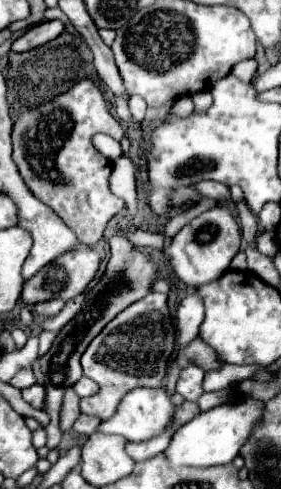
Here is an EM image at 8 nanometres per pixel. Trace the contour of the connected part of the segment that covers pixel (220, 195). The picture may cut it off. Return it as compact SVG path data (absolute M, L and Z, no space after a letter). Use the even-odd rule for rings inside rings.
M207 180L207 182L199 182L199 184L195 184L193 188L197 188L197 190L201 192L201 196L213 198L213 200L217 200L217 202L227 202L227 200L231 200L229 188L227 188L225 184L213 182L213 180Z

